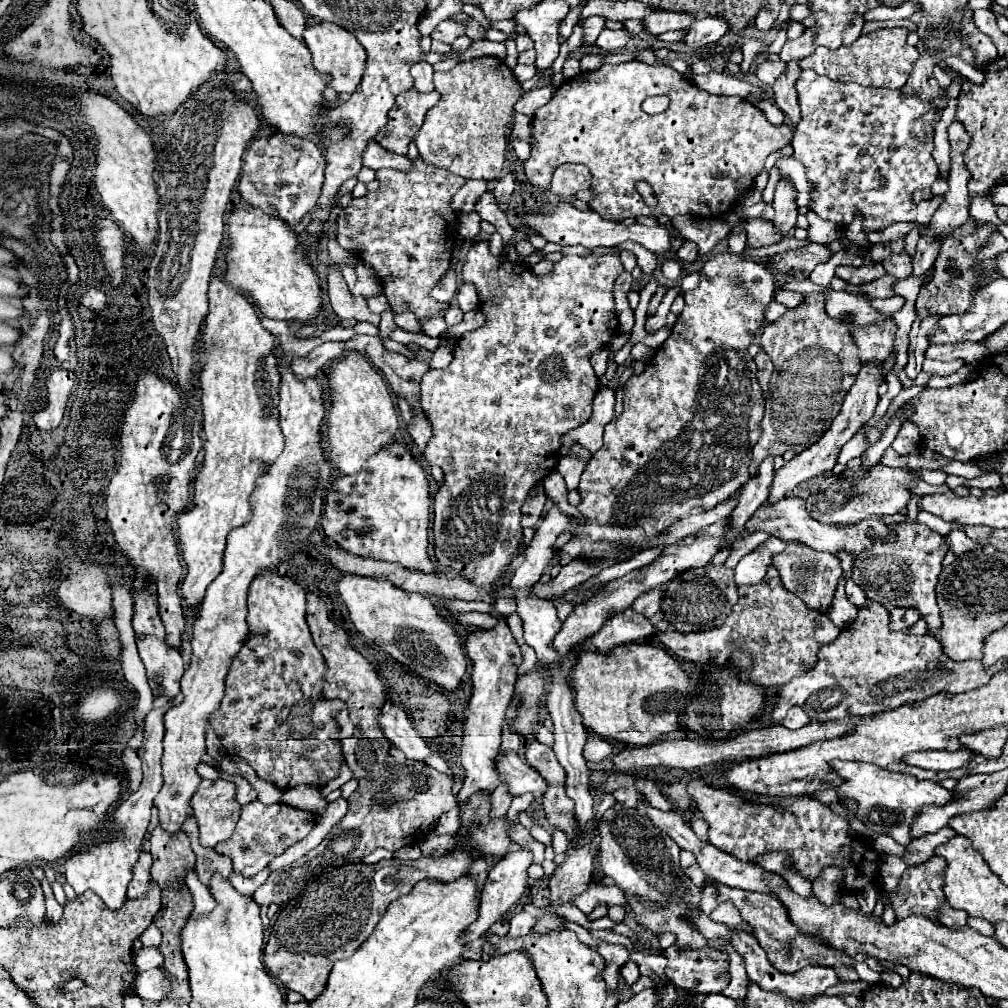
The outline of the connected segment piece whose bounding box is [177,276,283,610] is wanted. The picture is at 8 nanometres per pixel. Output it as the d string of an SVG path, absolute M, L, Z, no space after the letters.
M213 276L209 286L209 314L205 318L203 330L203 370L201 370L201 404L203 404L203 432L205 432L205 446L203 446L203 466L195 474L193 480L193 500L187 512L181 512L177 518L177 538L181 546L181 554L187 562L187 576L181 584L181 594L187 600L189 608L197 610L203 602L205 588L211 580L221 574L223 568L223 552L227 534L247 524L251 516L249 496L255 488L255 478L263 474L267 462L273 462L279 452L283 450L283 434L279 432L279 412L277 404L279 398L275 394L279 382L275 382L275 372L279 372L279 356L275 348L279 342L271 332L267 332L257 314L253 304L235 288L231 288L219 276Z

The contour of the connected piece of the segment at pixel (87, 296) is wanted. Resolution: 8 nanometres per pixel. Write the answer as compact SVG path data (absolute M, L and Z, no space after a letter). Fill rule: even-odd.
M87 288L87 292L81 294L77 300L79 300L83 306L93 308L93 310L107 308L107 298L105 298L105 294L103 294L101 290L97 290L97 288Z

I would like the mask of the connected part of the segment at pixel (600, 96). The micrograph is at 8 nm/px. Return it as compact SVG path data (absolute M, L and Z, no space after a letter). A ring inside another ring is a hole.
M633 60L617 66L603 64L597 70L579 74L577 80L565 80L555 96L533 114L531 154L523 162L523 170L537 192L547 192L551 176L559 164L575 162L587 166L591 172L589 188L593 190L593 198L587 204L605 220L619 222L643 214L651 214L655 218L673 218L679 214L695 218L723 218L753 188L755 178L763 172L765 158L791 144L791 138L791 124L769 124L765 114L745 98L707 94L669 66L649 66ZM655 94L667 94L671 104L665 112L649 116L641 110L641 104L645 98ZM641 180L647 182L659 198L657 208L647 208L635 190L635 184Z

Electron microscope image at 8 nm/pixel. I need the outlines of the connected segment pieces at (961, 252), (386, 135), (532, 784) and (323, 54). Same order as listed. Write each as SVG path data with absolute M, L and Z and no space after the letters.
M971 222L957 228L949 238L945 238L939 258L935 262L935 276L933 280L921 288L916 299L916 313L919 320L927 316L947 316L951 312L965 312L967 304L971 304L971 296L975 294L975 278L977 270L971 266L971 260L975 258L975 252L987 242L987 238L997 232L993 224L987 224L983 228L973 228Z
M415 88L411 92L403 92L403 96L395 100L395 108L391 108L389 112L389 122L379 130L375 142L389 152L405 156L413 136L423 124L427 110L433 108L437 102L439 102L437 92L421 94L415 92Z
M513 750L497 754L495 770L499 774L499 780L507 784L507 792L511 796L533 792L535 798L541 798L541 794L545 792L545 780L531 766L527 766Z
M315 22L311 26L305 28L303 32L303 42L307 44L307 48L313 54L313 64L319 72L329 74L331 82L329 86L339 92L339 94L351 94L353 88L359 86L359 80L363 76L363 64L365 64L365 48L359 44L359 40L347 32L345 28L337 26L337 24L329 24L329 22Z

